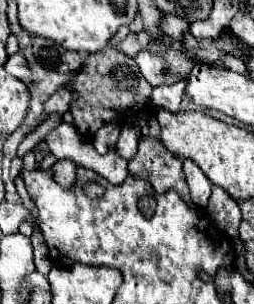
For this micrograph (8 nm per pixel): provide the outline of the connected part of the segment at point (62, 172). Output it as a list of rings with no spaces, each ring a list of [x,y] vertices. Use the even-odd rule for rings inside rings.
[[[69,159],[57,161],[51,167],[51,175],[53,175],[53,181],[63,189],[71,189],[73,185],[77,185],[77,165]]]

